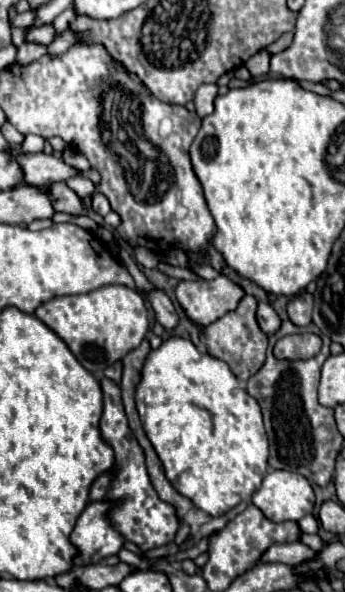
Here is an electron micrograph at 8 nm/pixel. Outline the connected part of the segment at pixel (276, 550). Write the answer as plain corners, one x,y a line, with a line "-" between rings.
295,541
295,543
273,543
263,551
261,563
285,563
285,565
297,565
309,557
313,557
315,551
311,551
307,545

